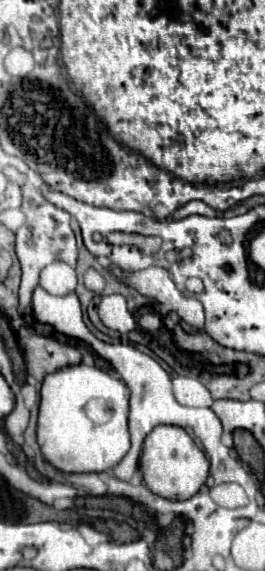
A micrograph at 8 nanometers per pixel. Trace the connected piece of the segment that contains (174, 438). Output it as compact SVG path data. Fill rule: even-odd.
M158 425L146 437L142 455L140 455L140 471L146 487L170 501L184 501L196 495L208 479L208 459L194 443L194 439L182 427L174 425Z

